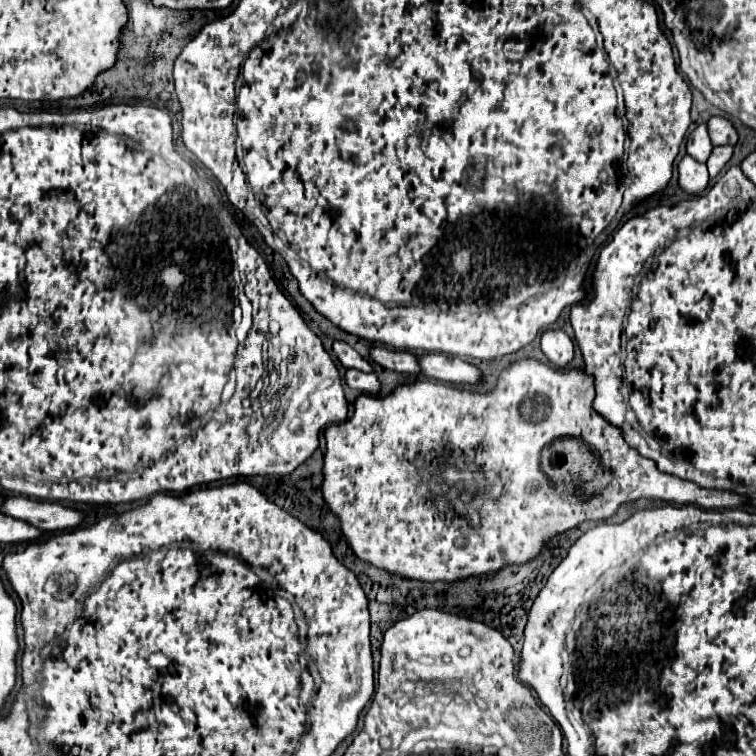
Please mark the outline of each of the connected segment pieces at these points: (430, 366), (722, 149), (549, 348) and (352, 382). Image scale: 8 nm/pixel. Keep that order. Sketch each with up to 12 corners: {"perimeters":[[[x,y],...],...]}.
{"perimeters":[[[445,354],[419,356],[427,378],[477,384],[477,366]],[[733,146],[713,148],[707,168],[711,178],[721,172],[733,154]],[[545,330],[541,350],[553,366],[573,360],[575,344],[563,330]],[[347,370],[349,388],[377,394],[381,382],[373,372]]]}

